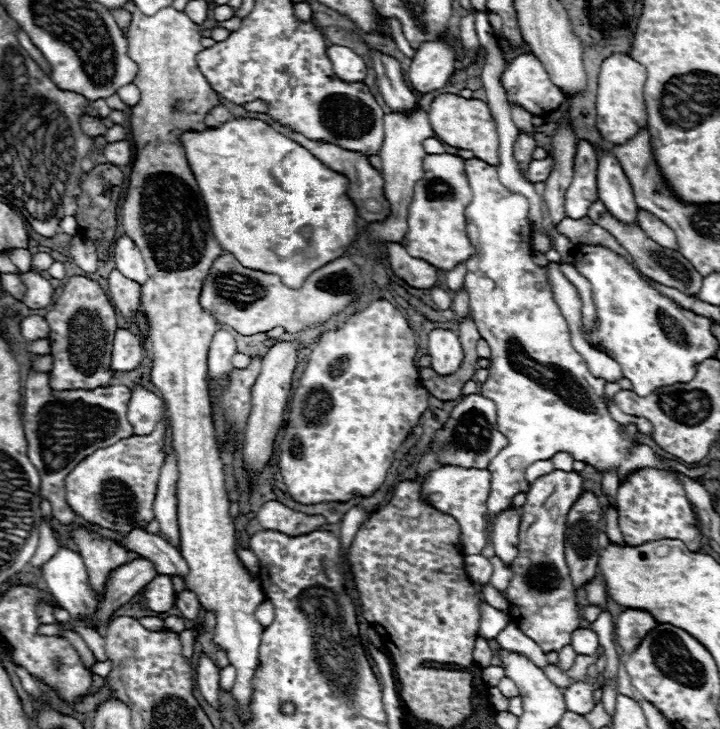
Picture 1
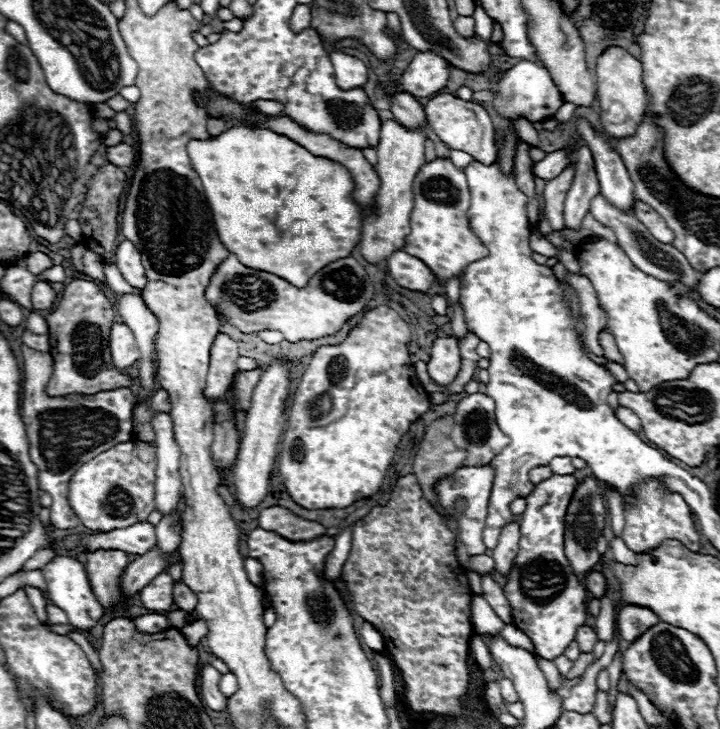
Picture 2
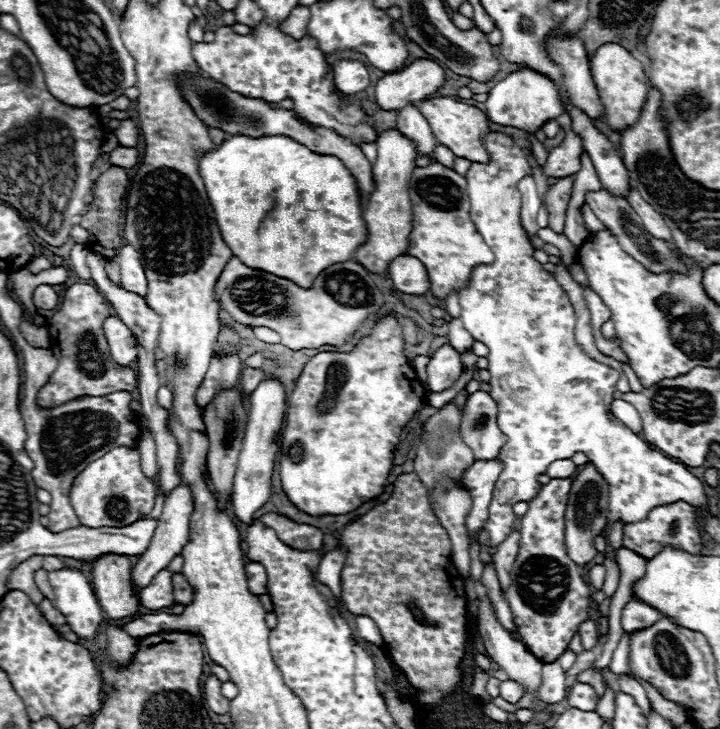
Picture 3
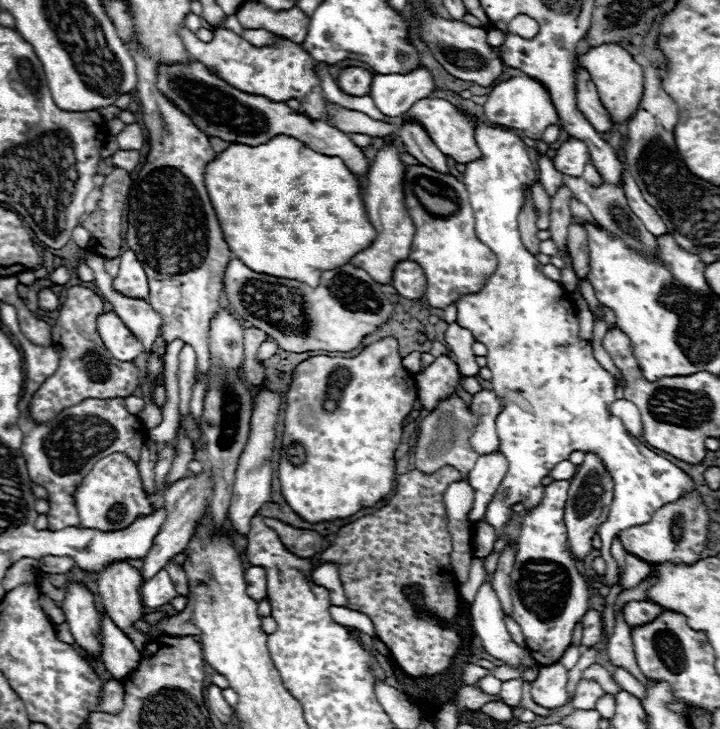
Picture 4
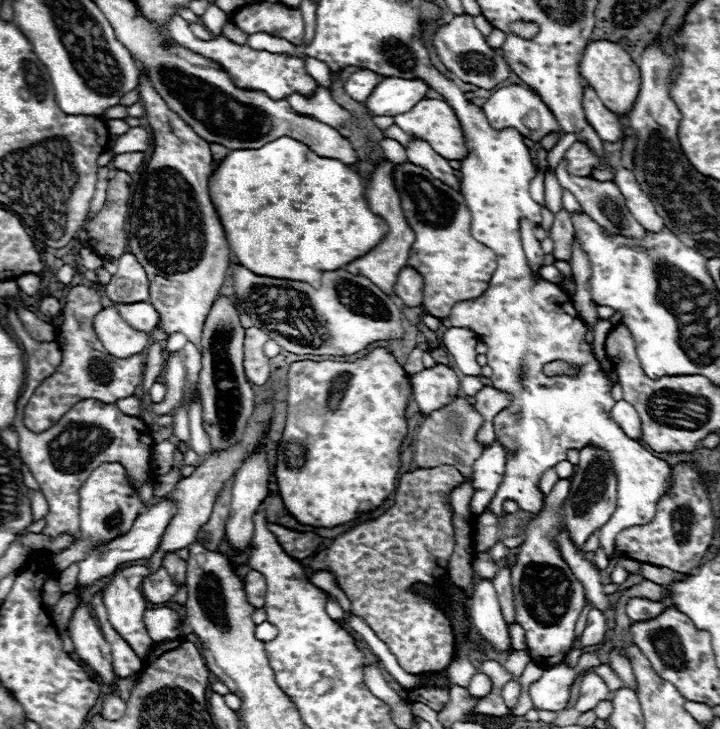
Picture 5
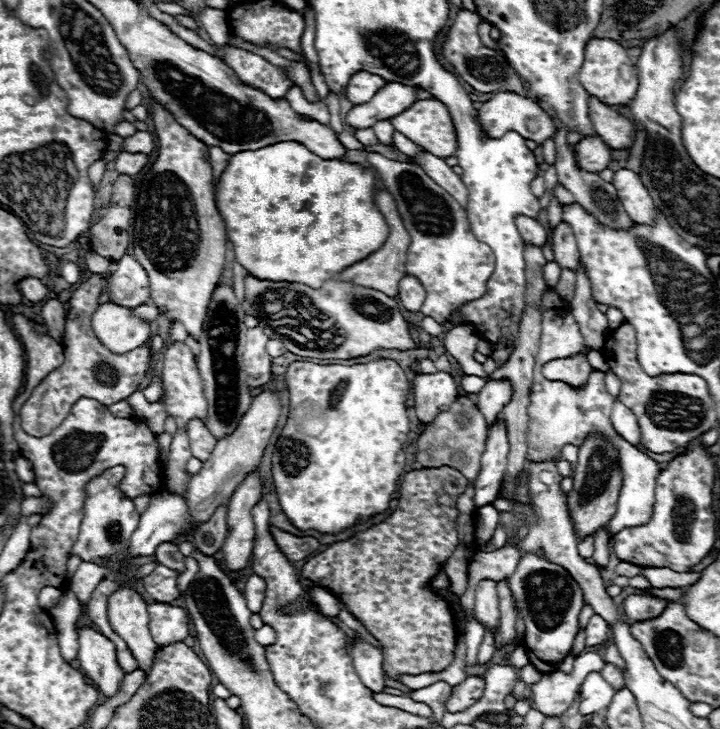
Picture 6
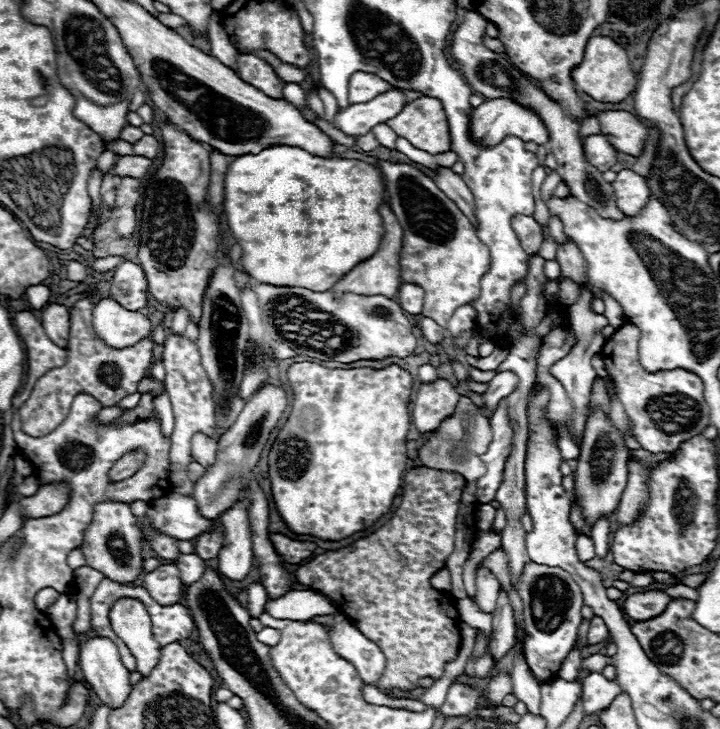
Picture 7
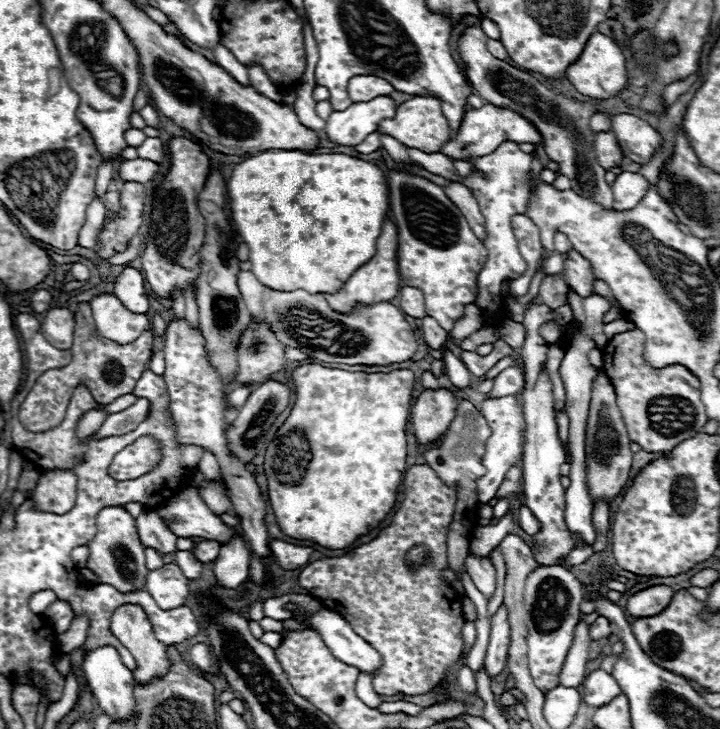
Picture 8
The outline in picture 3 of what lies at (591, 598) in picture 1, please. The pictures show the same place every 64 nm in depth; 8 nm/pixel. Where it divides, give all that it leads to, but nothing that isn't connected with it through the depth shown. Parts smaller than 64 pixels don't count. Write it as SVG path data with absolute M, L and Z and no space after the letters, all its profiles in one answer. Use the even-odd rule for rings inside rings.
M594 566L594 568L590 568L590 572L588 572L588 582L590 582L590 586L592 586L594 590L602 590L604 578L606 578L604 566Z

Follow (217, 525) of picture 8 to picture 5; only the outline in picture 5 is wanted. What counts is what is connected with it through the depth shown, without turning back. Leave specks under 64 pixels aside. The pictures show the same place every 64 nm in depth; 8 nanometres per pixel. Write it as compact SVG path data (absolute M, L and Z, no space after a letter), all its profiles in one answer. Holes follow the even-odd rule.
M164 500L164 502L160 502L160 504L152 506L152 508L148 508L148 512L140 514L140 516L134 520L132 528L130 528L126 534L122 534L122 536L110 540L110 542L104 544L104 546L96 546L96 548L92 548L90 554L88 554L84 560L78 562L78 566L80 566L78 582L80 582L82 586L88 586L88 584L92 584L94 580L112 574L112 572L114 572L120 564L124 564L124 562L140 560L140 558L150 558L150 556L154 554L154 550L158 548L160 536L164 534L166 526L170 524L174 512L176 512L174 504L172 504L170 500Z

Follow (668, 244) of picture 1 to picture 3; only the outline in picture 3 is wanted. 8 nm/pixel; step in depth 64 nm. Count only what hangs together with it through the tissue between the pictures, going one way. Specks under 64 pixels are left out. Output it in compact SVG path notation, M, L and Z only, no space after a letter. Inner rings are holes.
M632 186L630 188L630 194L628 194L628 204L634 208L634 212L642 218L642 222L644 222L644 228L654 236L654 238L658 238L658 240L670 240L672 238L672 234L670 234L670 228L666 226L666 222L664 222L664 218L648 204L648 202L644 202L642 198L640 198L640 194L636 192L636 188Z

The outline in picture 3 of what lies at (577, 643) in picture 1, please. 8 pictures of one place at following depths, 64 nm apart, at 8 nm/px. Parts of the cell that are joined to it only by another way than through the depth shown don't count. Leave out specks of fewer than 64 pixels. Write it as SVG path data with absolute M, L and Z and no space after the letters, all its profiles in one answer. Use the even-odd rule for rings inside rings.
M586 620L584 624L580 624L578 634L580 634L580 638L582 638L582 646L584 646L584 650L592 650L592 648L596 646L596 640L600 638L600 634L598 634L598 626L596 626L594 620Z

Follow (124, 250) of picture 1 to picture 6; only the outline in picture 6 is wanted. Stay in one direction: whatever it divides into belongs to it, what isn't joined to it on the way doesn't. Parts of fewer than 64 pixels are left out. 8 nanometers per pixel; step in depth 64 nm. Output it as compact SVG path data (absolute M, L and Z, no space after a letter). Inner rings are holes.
M130 254L118 260L118 268L108 280L108 296L110 302L126 308L136 308L150 300L146 270Z

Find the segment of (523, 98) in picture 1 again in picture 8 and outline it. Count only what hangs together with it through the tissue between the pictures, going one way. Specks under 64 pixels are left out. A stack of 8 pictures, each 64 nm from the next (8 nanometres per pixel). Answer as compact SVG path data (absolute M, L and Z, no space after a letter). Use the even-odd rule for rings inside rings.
M484 104L478 110L468 110L464 116L464 124L460 126L460 132L454 140L450 140L440 152L454 158L454 160L464 160L468 156L484 156L488 152L494 152L504 140L516 140L516 142L530 142L530 144L542 144L542 134L538 128L528 122L524 116L510 108L494 106L494 104Z

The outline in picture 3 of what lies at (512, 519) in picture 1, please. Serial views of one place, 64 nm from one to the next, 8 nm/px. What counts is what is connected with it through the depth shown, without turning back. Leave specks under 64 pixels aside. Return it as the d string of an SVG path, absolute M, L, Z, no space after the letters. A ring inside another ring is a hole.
M512 530L506 536L506 540L496 546L496 552L492 554L492 562L496 566L496 574L498 574L502 590L506 590L508 584L512 582L510 580L510 570L512 570L512 564L516 560L516 554L518 554L518 542L520 542L520 532Z

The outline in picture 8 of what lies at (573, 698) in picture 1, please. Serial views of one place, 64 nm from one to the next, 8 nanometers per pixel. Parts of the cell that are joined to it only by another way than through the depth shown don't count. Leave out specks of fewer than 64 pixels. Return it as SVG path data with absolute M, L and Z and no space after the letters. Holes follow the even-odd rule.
M594 670L590 672L584 682L582 682L582 700L590 706L590 708L600 708L604 704L608 704L614 696L622 694L620 686L616 684L616 680L606 674L604 670Z

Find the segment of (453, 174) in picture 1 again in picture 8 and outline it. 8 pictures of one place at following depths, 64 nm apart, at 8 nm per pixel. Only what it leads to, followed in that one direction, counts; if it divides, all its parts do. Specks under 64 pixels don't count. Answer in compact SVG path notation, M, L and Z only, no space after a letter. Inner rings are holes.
M404 168L390 170L388 200L400 232L400 278L406 286L414 286L424 292L426 314L432 316L446 332L450 332L454 320L464 314L464 306L476 302L478 298L476 278L486 264L488 250L438 184Z

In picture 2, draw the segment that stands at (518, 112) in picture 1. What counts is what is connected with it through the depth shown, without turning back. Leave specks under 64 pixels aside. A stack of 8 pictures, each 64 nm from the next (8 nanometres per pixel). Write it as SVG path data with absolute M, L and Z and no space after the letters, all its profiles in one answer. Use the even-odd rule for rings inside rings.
M518 118L518 120L514 120L512 124L514 124L514 128L516 128L516 132L518 132L518 136L520 136L522 140L528 140L532 146L538 146L538 144L540 144L538 132L536 132L536 128L532 126L532 122L528 122L526 118Z

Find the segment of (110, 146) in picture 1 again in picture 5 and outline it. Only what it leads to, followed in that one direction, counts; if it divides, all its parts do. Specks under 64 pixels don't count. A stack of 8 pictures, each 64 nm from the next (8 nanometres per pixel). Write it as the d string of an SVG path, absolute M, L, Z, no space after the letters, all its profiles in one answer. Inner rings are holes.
M126 152L126 154L116 154L112 158L112 164L116 170L124 170L128 174L136 172L138 166L142 166L144 162L144 154L142 152Z

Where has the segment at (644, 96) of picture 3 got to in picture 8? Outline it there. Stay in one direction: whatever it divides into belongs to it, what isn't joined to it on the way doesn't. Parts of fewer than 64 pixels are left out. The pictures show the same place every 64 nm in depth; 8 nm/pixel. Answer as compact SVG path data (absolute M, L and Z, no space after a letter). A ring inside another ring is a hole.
M596 32L586 42L586 48L580 54L580 58L566 70L566 80L570 80L574 84L574 88L578 92L582 92L584 96L598 98L598 100L608 100L612 96L618 96L628 84L626 58L624 58L622 50L618 48L618 44L612 38Z

